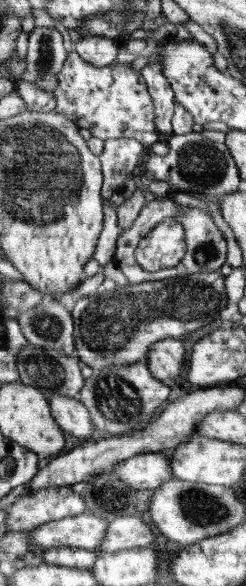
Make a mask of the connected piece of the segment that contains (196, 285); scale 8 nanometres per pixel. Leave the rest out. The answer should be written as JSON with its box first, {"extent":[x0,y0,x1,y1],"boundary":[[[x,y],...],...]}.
{"extent":[70,273,227,369],"boundary":[[[198,273],[185,277],[174,277],[163,281],[145,282],[139,285],[116,287],[115,290],[76,299],[70,303],[72,320],[75,324],[75,351],[81,363],[94,369],[108,366],[132,365],[144,362],[149,347],[165,338],[181,340],[183,335],[192,333],[210,325],[220,317],[220,312],[227,307],[224,276],[219,273]]]}

